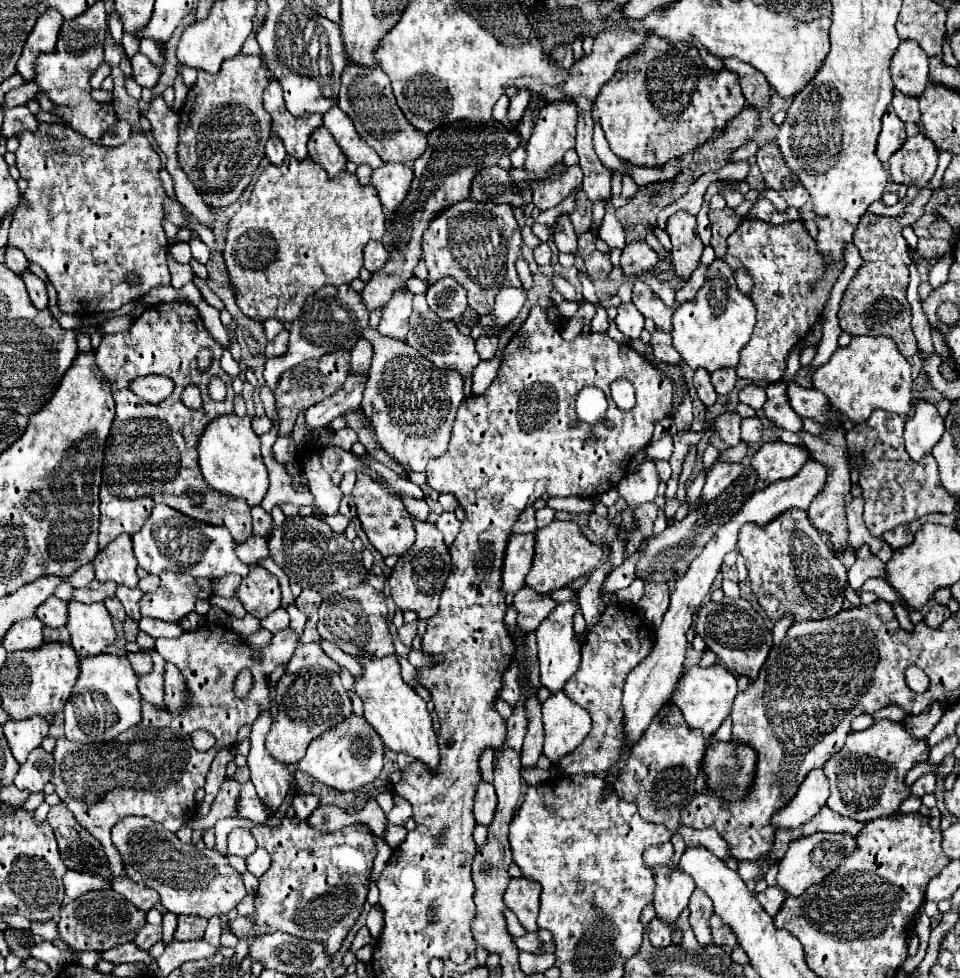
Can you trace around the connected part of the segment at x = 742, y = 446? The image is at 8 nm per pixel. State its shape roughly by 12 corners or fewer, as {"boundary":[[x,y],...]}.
{"boundary":[[741,440],[721,453],[717,460],[740,463],[747,452]]}

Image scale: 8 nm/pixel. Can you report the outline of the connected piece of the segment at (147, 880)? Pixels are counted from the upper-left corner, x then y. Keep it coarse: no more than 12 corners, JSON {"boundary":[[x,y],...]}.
{"boundary":[[147,816],[111,828],[125,876],[177,916],[221,916],[247,894],[217,850]]}

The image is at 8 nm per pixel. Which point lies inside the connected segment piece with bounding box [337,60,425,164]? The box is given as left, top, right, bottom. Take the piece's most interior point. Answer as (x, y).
(366, 97)

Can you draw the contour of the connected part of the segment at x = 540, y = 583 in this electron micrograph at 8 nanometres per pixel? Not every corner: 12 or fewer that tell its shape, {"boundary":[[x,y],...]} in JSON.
{"boundary":[[575,522],[535,530],[525,582],[539,594],[593,570],[603,550]]}

